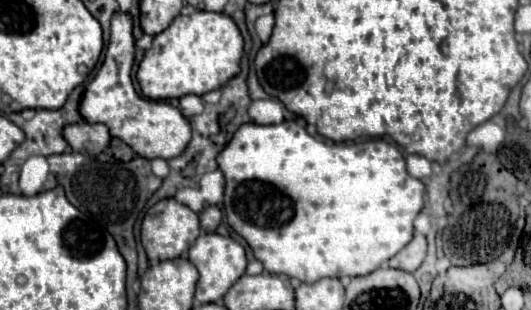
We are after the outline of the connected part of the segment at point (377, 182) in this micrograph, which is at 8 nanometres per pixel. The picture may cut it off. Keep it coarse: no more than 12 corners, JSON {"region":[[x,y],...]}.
{"region":[[242,124],[218,168],[266,272],[368,276],[424,184],[386,140]]}

